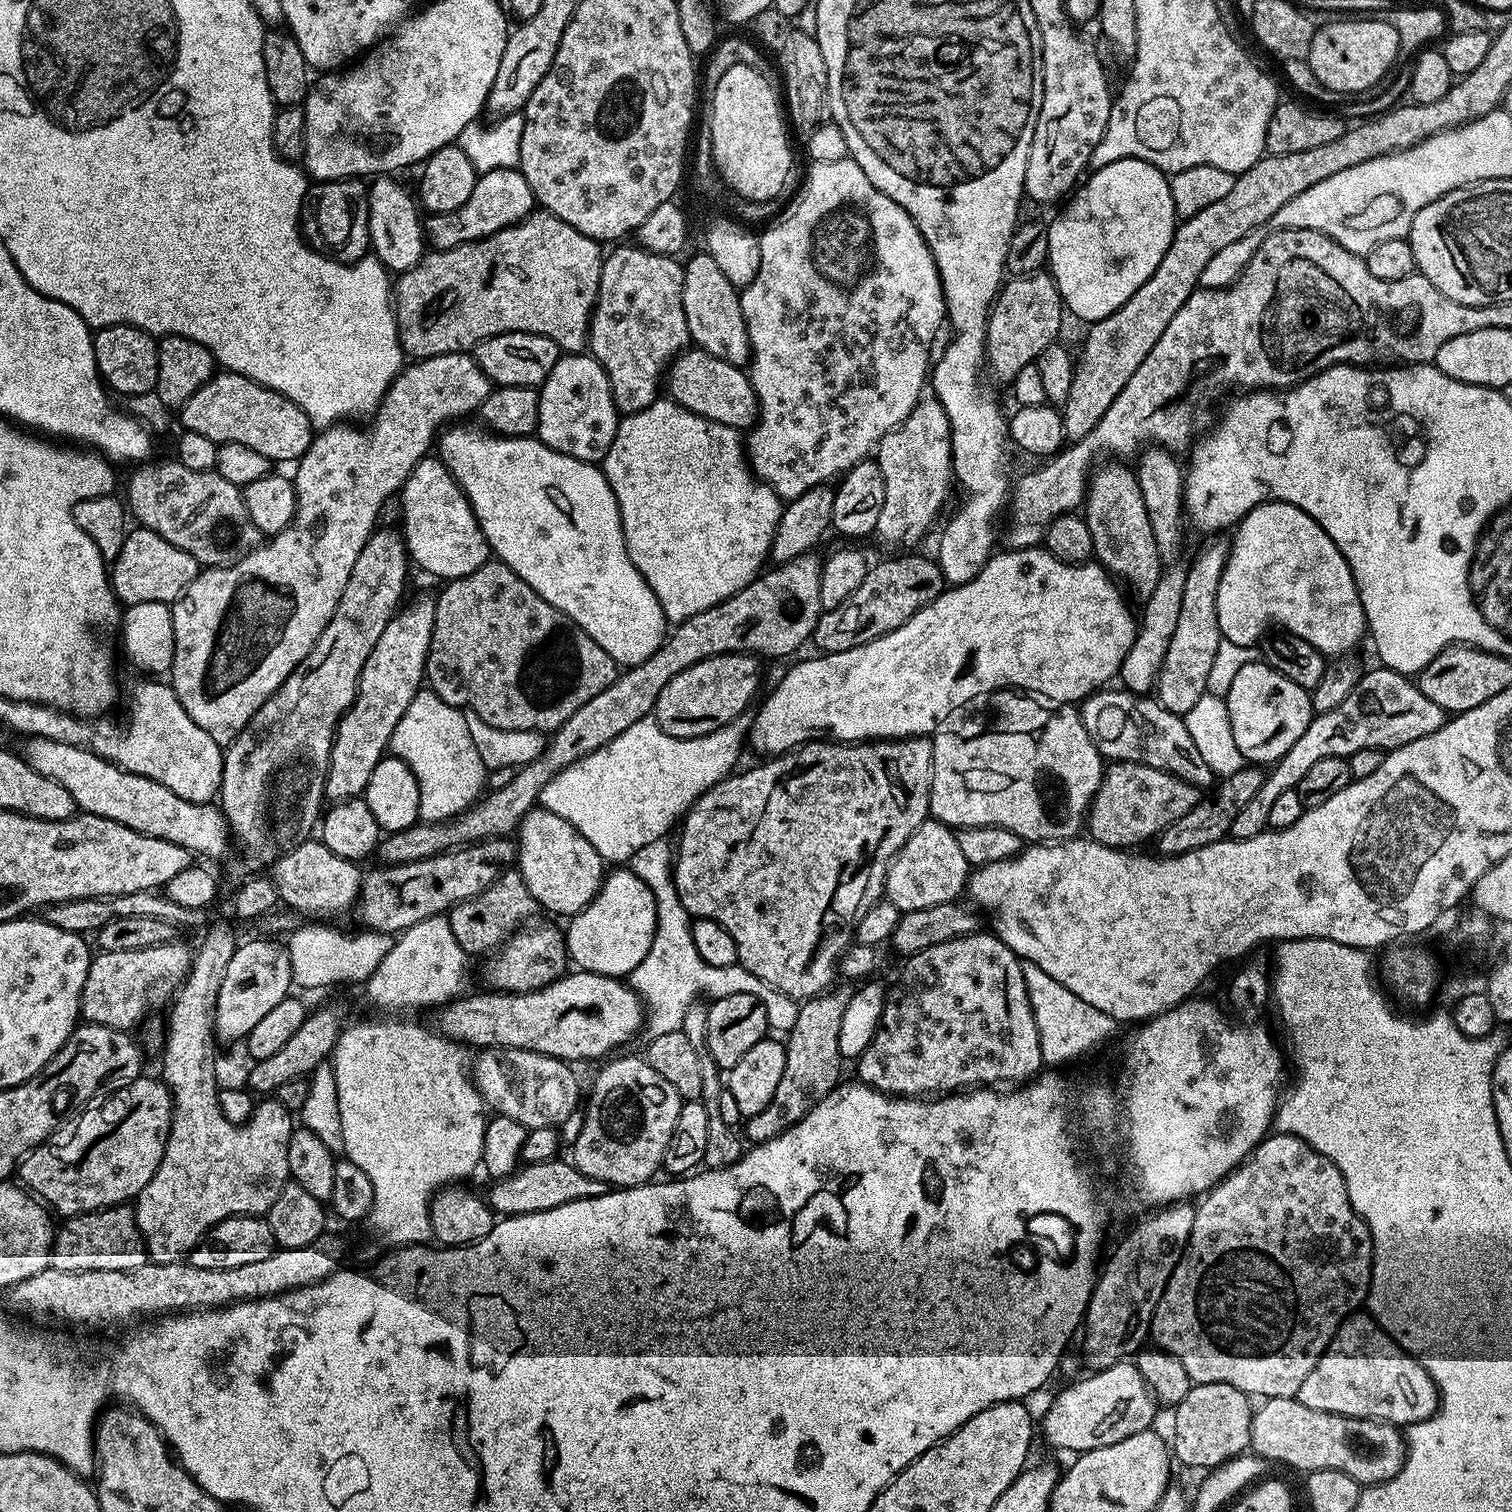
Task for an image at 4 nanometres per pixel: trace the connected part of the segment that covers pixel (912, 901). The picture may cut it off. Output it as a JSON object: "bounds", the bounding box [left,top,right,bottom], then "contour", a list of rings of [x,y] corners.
{"bounds":[884,819,970,913],"contour":[[[926,819],[910,834],[908,841],[901,846],[888,862],[888,872],[884,876],[884,896],[900,913],[926,910],[930,906],[950,904],[959,901],[965,895],[970,866],[958,847],[956,832],[940,820]]]}

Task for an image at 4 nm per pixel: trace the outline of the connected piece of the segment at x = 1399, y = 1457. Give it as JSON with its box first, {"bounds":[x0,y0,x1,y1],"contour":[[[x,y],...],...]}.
{"bounds":[1251,1396,1408,1486],"contour":[[[1274,1396],[1263,1401],[1264,1404],[1255,1409],[1252,1414],[1252,1442],[1251,1451],[1262,1458],[1275,1462],[1277,1464],[1289,1464],[1292,1468],[1297,1468],[1301,1474],[1317,1472],[1318,1470],[1342,1470],[1342,1474],[1350,1474],[1350,1478],[1354,1478],[1361,1486],[1371,1486],[1380,1484],[1384,1480],[1394,1478],[1394,1474],[1398,1474],[1404,1468],[1404,1459],[1408,1457],[1408,1446],[1406,1436],[1403,1431],[1395,1424],[1388,1424],[1385,1420],[1363,1420],[1362,1418],[1350,1418],[1342,1414],[1326,1414],[1322,1410],[1310,1410],[1310,1406],[1302,1406],[1302,1402],[1298,1402],[1290,1396]]]}

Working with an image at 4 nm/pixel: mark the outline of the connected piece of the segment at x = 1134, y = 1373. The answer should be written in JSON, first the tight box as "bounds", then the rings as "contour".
{"bounds":[1044,1362,1158,1454],"contour":[[[1121,1362],[1093,1371],[1073,1384],[1068,1384],[1056,1396],[1056,1401],[1044,1412],[1044,1436],[1056,1448],[1065,1448],[1071,1454],[1114,1446],[1130,1434],[1147,1432],[1153,1427],[1158,1405],[1152,1399],[1142,1374],[1135,1363]]]}

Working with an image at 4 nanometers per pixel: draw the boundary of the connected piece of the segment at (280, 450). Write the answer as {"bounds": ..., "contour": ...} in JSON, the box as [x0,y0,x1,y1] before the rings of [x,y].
{"bounds":[179,370,314,462],"contour":[[[220,370],[211,380],[179,409],[180,428],[186,432],[203,434],[215,444],[242,442],[258,454],[266,454],[269,462],[299,461],[312,445],[314,429],[310,418],[297,404],[290,402],[273,388],[262,386],[237,372]]]}

